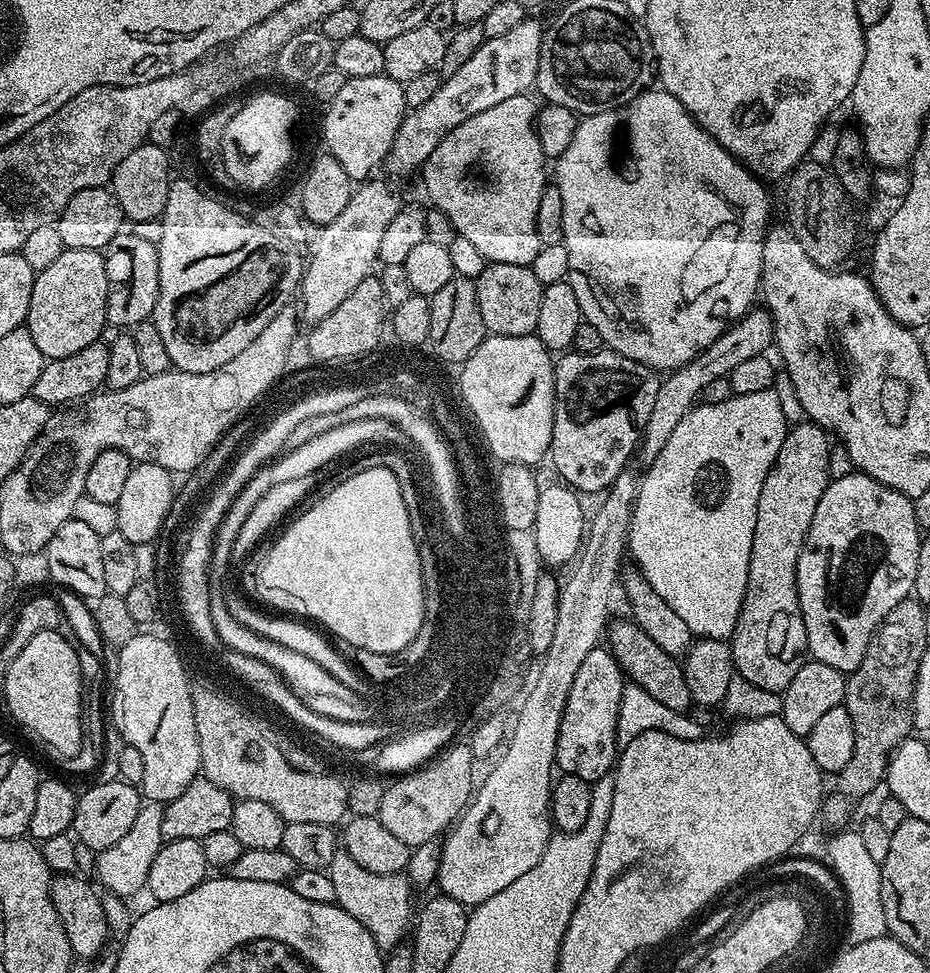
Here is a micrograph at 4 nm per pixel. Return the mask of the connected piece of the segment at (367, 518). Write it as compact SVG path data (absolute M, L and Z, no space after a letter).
M382 467L376 469L363 470L362 473L354 473L342 486L334 486L326 498L318 502L318 506L310 506L310 510L300 513L291 524L283 529L284 532L276 541L271 541L272 549L264 556L264 561L260 564L260 569L256 572L256 592L264 600L269 600L273 604L273 609L284 614L295 614L297 617L307 617L309 621L317 620L320 624L325 624L336 640L345 640L362 650L371 652L401 652L407 648L409 642L418 634L418 630L424 621L424 583L420 573L420 555L416 549L415 538L412 536L410 526L411 515L408 511L408 501L405 500L398 478L394 474Z

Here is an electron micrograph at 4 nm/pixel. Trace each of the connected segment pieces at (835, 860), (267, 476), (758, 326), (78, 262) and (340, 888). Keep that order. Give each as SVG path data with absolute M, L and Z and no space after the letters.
M842 830L829 840L830 866L844 889L846 903L847 941L851 944L868 942L887 933L885 910L881 898L881 868L867 852L867 847L859 831Z
M348 418L345 424L333 423L331 427L325 427L310 442L305 442L303 446L287 449L283 454L275 457L271 462L260 465L252 477L244 483L242 490L230 502L230 510L226 510L223 522L216 532L216 543L212 545L212 557L208 567L208 581L211 587L216 590L223 589L224 579L228 576L228 568L232 564L230 550L234 550L234 538L238 538L238 530L242 530L242 522L246 522L246 517L250 515L250 510L254 510L254 505L261 498L266 498L266 494L278 482L291 482L294 478L306 478L306 474L314 474L326 462L330 462L339 456L345 456L350 450L354 450L363 444L377 444L378 442L388 442L390 439L397 445L401 443L402 432L392 426L391 419L355 419Z
M763 306L753 307L749 312L731 324L706 350L702 350L694 359L682 368L677 368L660 380L658 398L654 398L654 407L650 410L650 418L646 422L638 445L638 456L644 459L645 465L654 462L658 454L662 454L662 446L666 446L670 434L674 434L674 426L686 418L686 414L697 403L701 392L715 379L722 379L731 374L734 366L746 362L749 358L762 356L773 347L776 335L772 315Z
M65 248L53 264L36 273L26 321L34 346L38 346L48 360L57 360L97 343L108 319L107 301L108 279L103 251Z
M343 850L334 854L326 871L334 886L334 898L338 907L346 910L350 918L358 918L358 922L370 930L370 938L374 938L381 950L391 950L405 943L414 924L414 885L404 872L373 874L371 870L358 866L358 862L354 862L354 858L350 858L350 854Z

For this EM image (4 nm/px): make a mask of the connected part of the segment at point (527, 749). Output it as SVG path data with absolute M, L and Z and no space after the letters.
M625 470L618 474L615 482L608 487L603 493L600 505L596 508L596 513L591 513L590 516L590 531L585 535L582 541L582 547L574 561L574 563L567 569L568 577L563 577L560 593L558 594L558 623L554 625L554 638L550 641L550 650L542 653L544 660L540 664L540 669L535 669L534 679L531 681L530 687L527 689L526 695L519 701L520 713L516 716L516 725L511 725L510 735L507 737L506 743L503 745L502 751L499 753L500 761L493 766L488 772L488 777L484 781L479 781L478 787L475 789L474 795L468 801L467 808L460 814L459 820L452 825L450 831L443 837L442 847L440 850L440 865L438 866L438 874L436 875L436 884L439 891L445 896L454 898L460 904L465 906L475 906L486 902L486 898L494 898L494 894L498 894L498 890L506 890L506 886L510 886L510 882L514 882L518 878L522 878L522 874L527 874L534 866L538 866L538 862L542 858L542 854L548 845L548 839L552 837L554 825L552 822L552 786L554 783L554 775L552 776L552 768L554 772L554 765L556 764L556 743L558 742L558 730L562 722L562 714L566 708L566 698L570 694L570 686L574 684L574 674L578 674L578 666L582 666L582 662L586 658L586 654L590 654L590 650L594 650L598 646L598 636L603 637L606 632L606 627L610 622L610 615L608 616L608 599L612 596L612 591L617 591L618 577L622 571L622 563L624 556L626 558L626 549L628 546L628 527L632 525L632 507L636 504L638 498L638 490L640 489L641 477L635 476L632 470Z

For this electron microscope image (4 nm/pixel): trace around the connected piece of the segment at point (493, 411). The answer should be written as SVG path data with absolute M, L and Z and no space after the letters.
M535 334L530 336L493 336L485 335L484 340L478 346L478 350L474 350L474 354L470 354L470 358L463 363L466 371L464 372L464 396L468 396L468 404L472 407L472 412L476 412L478 423L484 424L484 432L486 436L483 438L487 444L487 451L492 456L496 455L500 462L504 464L527 464L536 466L540 459L545 459L546 453L552 447L552 431L554 430L554 406L556 405L556 370L554 367L553 353L548 351L548 347L538 339Z

